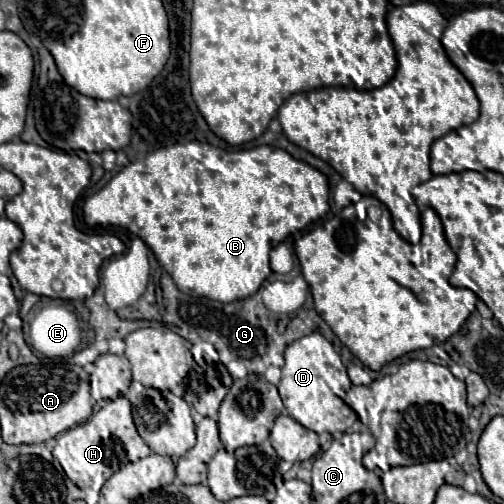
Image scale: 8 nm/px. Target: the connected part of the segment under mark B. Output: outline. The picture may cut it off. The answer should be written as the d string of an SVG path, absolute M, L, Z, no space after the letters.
M192 141L156 149L144 159L126 165L100 191L86 199L84 221L88 225L126 227L152 249L158 263L172 275L180 291L220 303L232 303L254 295L262 281L272 273L268 255L274 245L328 213L328 195L326 175L296 161L282 149L264 145L228 153L212 149L208 143Z

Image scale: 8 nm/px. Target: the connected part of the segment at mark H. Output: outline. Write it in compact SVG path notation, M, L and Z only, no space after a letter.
M118 397L104 405L98 413L94 413L86 423L72 427L56 437L54 457L60 461L64 473L68 479L78 485L80 489L94 489L100 491L100 487L106 483L106 479L118 469L118 453L124 451L126 441L142 441L130 413L130 401L126 397Z

